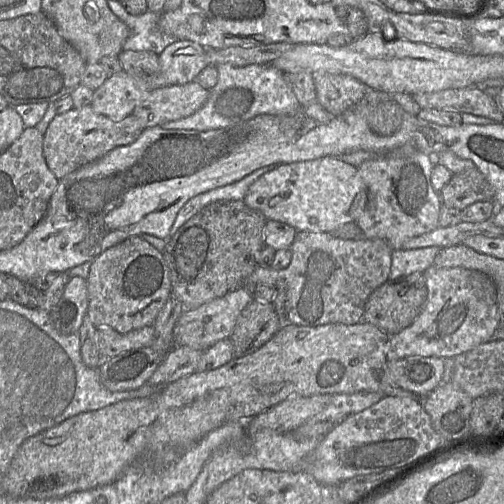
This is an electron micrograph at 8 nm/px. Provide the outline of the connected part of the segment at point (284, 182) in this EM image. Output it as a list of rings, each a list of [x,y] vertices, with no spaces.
[[[326,156],[278,165],[254,181],[243,200],[248,207],[261,212],[267,220],[286,223],[297,231],[332,233],[340,226],[357,220],[367,203],[367,187],[357,167],[339,157]]]

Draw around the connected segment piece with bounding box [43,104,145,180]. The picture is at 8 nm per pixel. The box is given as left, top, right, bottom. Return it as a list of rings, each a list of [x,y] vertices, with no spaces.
[[[90,105],[57,114],[49,124],[43,138],[43,155],[47,166],[60,180],[80,167],[92,163],[119,146],[134,142],[145,130],[133,114],[120,121],[96,113]]]

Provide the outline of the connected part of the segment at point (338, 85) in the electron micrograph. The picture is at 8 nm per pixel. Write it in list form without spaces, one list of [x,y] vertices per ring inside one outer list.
[[[312,73],[317,102],[329,113],[340,115],[357,104],[367,93],[365,84],[344,74]]]

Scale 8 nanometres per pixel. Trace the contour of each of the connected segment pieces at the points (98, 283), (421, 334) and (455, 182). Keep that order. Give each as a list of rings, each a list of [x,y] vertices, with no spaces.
[[[140,236],[127,238],[92,261],[87,291],[87,314],[96,328],[109,327],[124,334],[152,326],[171,296],[169,269],[164,255]]]
[[[431,266],[425,270],[424,278],[428,292],[426,305],[410,326],[390,336],[387,361],[395,361],[410,356],[454,358],[492,339],[500,325],[500,319],[496,287],[489,276],[461,267],[440,268]]]
[[[477,169],[453,174],[450,181],[439,192],[443,206],[460,211],[479,201],[492,201],[494,189]]]

